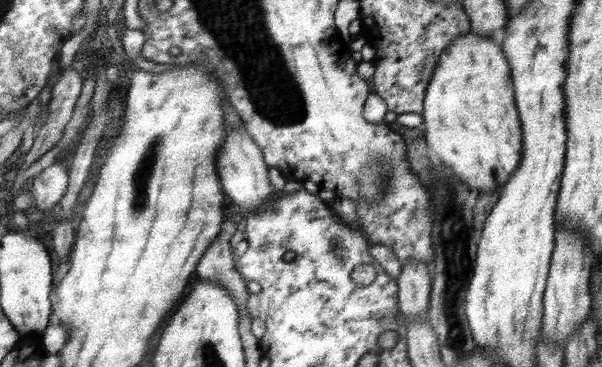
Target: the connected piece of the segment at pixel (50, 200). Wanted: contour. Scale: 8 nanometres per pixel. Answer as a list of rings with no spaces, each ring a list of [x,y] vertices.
[[[57,162],[45,168],[43,172],[32,178],[32,190],[36,209],[48,214],[50,208],[55,207],[68,190],[69,173],[65,162]]]

